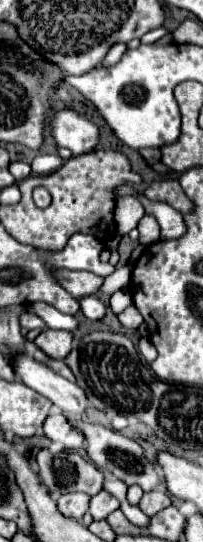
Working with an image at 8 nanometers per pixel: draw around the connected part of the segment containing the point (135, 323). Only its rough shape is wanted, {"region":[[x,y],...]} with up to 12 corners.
{"region":[[128,306],[118,320],[136,330],[144,322],[136,306]]}

